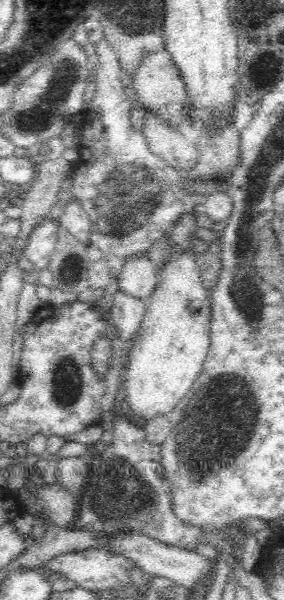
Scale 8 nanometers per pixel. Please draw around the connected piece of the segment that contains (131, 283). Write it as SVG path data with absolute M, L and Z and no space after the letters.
M147 256L129 258L117 279L121 291L146 301L158 283L158 266Z

